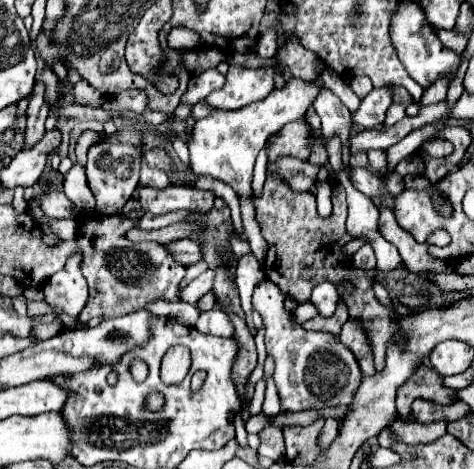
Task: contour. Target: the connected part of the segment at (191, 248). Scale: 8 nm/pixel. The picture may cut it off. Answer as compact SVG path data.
M178 239L166 245L166 249L172 253L172 257L182 263L182 265L192 265L202 259L202 249L200 243L190 241L190 239Z

